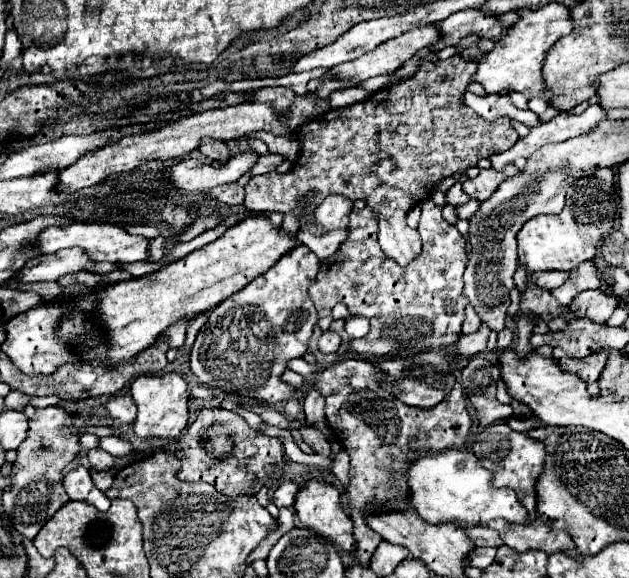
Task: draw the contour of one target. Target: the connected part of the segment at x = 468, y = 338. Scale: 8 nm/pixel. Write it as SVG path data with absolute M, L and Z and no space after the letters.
M483 325L473 335L461 335L457 341L457 353L467 359L467 357L473 357L473 355L485 351L487 337L489 337L489 327L483 327Z

